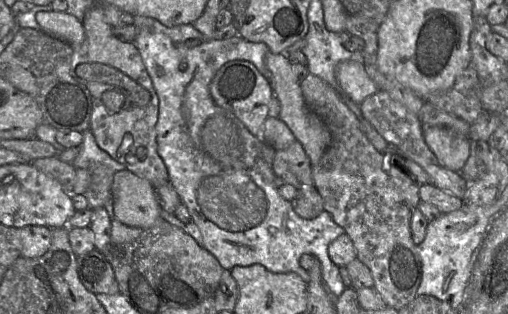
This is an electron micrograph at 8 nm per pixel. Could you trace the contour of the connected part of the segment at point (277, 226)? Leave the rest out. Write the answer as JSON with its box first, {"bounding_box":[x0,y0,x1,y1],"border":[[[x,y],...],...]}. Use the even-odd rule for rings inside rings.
{"bounding_box":[133,16,346,298],"border":[[[133,16],[133,25],[138,28],[133,43],[142,56],[159,98],[156,124],[157,150],[168,170],[171,185],[203,236],[203,247],[216,257],[224,269],[260,264],[274,273],[297,271],[297,268],[302,268],[300,257],[304,253],[313,254],[321,263],[322,279],[326,289],[335,298],[341,295],[346,286],[342,282],[339,267],[329,257],[328,247],[333,240],[345,233],[344,229],[338,226],[325,210],[310,220],[303,219],[295,213],[292,203],[278,192],[272,166],[261,155],[265,143],[261,138],[252,135],[234,114],[219,107],[210,94],[212,79],[229,61],[249,61],[269,80],[270,71],[265,63],[267,53],[271,52],[268,46],[264,43],[247,41],[240,35],[225,40],[205,40],[204,35],[194,24],[167,27],[150,17]],[[190,39],[204,41],[196,47],[189,48],[186,42]]]}

